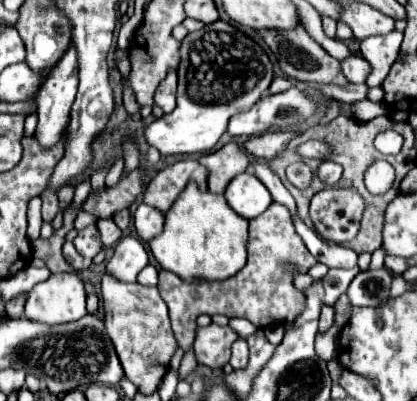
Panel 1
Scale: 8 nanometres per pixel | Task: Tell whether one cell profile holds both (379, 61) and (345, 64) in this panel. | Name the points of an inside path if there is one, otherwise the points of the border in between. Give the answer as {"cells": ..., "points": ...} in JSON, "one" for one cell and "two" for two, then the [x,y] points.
{"cells":"two","points":[[362,57],[366,59],[366,61],[368,61],[369,66],[371,67],[371,71],[367,76],[365,84]]}

